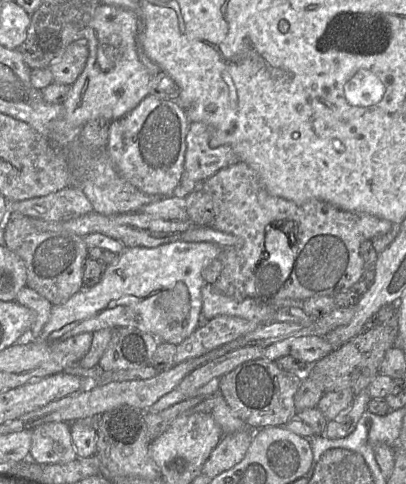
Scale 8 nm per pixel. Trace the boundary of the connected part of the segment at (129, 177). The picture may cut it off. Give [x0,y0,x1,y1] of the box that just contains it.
[107,95,190,196]

